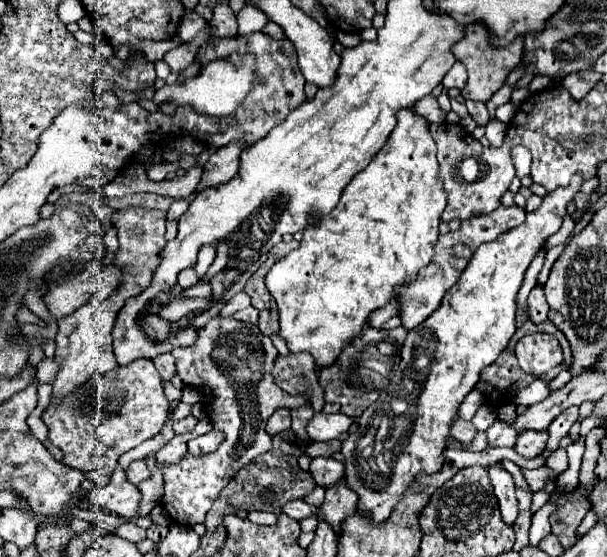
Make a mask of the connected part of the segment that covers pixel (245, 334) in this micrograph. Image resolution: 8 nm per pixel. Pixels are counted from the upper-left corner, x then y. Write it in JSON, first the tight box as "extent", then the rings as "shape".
{"extent":[163,317,311,525],"shape":[[[215,317],[205,327],[201,327],[195,345],[179,347],[171,353],[177,363],[177,375],[185,381],[185,385],[197,387],[205,393],[205,413],[213,427],[225,433],[225,439],[216,451],[197,459],[187,452],[181,463],[165,469],[163,473],[163,507],[177,523],[195,525],[205,521],[207,511],[235,471],[247,467],[257,455],[269,451],[271,437],[265,431],[267,419],[281,407],[297,409],[311,405],[311,401],[307,395],[289,395],[277,387],[271,371],[279,353],[271,339],[267,339],[253,323]]]}

